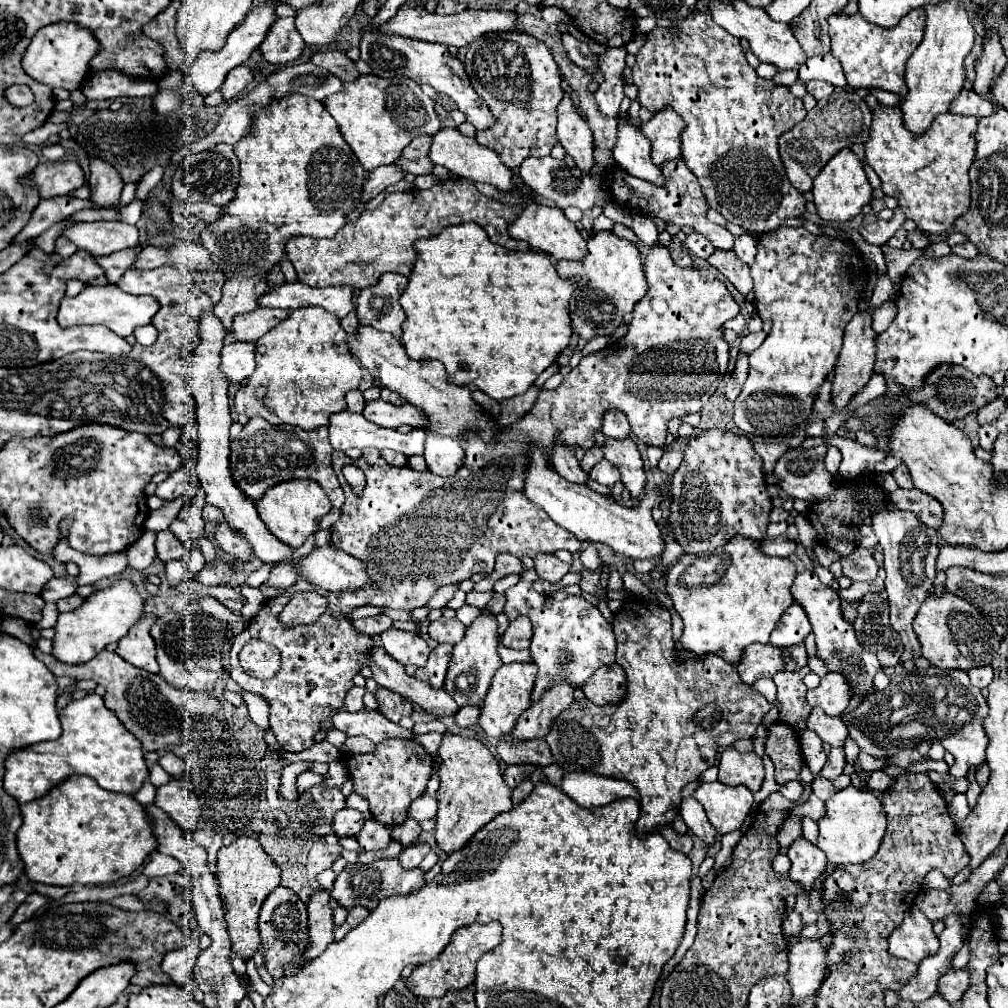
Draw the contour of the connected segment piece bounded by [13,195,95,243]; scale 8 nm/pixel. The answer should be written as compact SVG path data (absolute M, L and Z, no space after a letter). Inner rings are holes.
M71 195L43 199L37 205L37 209L33 211L27 227L21 231L21 235L17 235L17 241L13 241L13 243L21 243L25 239L35 239L43 231L47 231L51 225L71 217L73 213L77 213L81 209L95 209L95 203L91 199L77 199Z

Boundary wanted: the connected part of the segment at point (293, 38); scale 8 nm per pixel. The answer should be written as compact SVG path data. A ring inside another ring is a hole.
M293 17L277 19L277 23L271 27L271 33L261 43L259 51L265 61L275 65L285 65L295 61L305 49L305 43L301 35L295 29Z

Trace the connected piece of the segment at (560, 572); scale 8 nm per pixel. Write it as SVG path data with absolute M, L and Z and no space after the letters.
M545 553L545 555L535 557L535 571L541 579L545 579L549 583L557 583L569 573L569 565L559 561L555 555Z

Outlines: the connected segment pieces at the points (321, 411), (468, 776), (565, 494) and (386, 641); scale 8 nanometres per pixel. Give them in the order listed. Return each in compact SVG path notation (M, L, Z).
M303 307L289 313L289 317L273 327L255 343L257 369L241 381L235 395L235 411L247 417L263 417L273 425L295 425L305 431L323 427L329 423L331 413L347 409L345 395L351 389L359 389L361 367L353 359L347 347L347 333L339 325L339 317L323 307Z
M445 733L439 747L439 757L443 759L443 765L441 771L437 771L441 785L437 791L439 811L435 817L435 841L445 855L451 855L463 849L475 837L475 833L489 823L489 819L511 811L513 803L511 791L501 779L497 759L489 753L489 749L485 749L481 741Z
M533 451L533 463L529 467L529 475L525 481L525 495L529 501L533 501L537 507L541 507L557 525L577 535L581 541L595 541L609 545L615 553L623 553L631 559L651 559L661 557L665 545L661 539L661 531L657 523L651 517L651 509L668 498L669 489L666 486L658 486L649 491L641 503L635 507L623 507L611 497L603 497L595 493L589 487L573 485L561 475L557 475L555 469L549 467L549 463L543 459L541 451Z
M387 629L381 633L381 645L389 657L393 657L401 665L425 667L429 657L429 645L417 631L399 631Z

